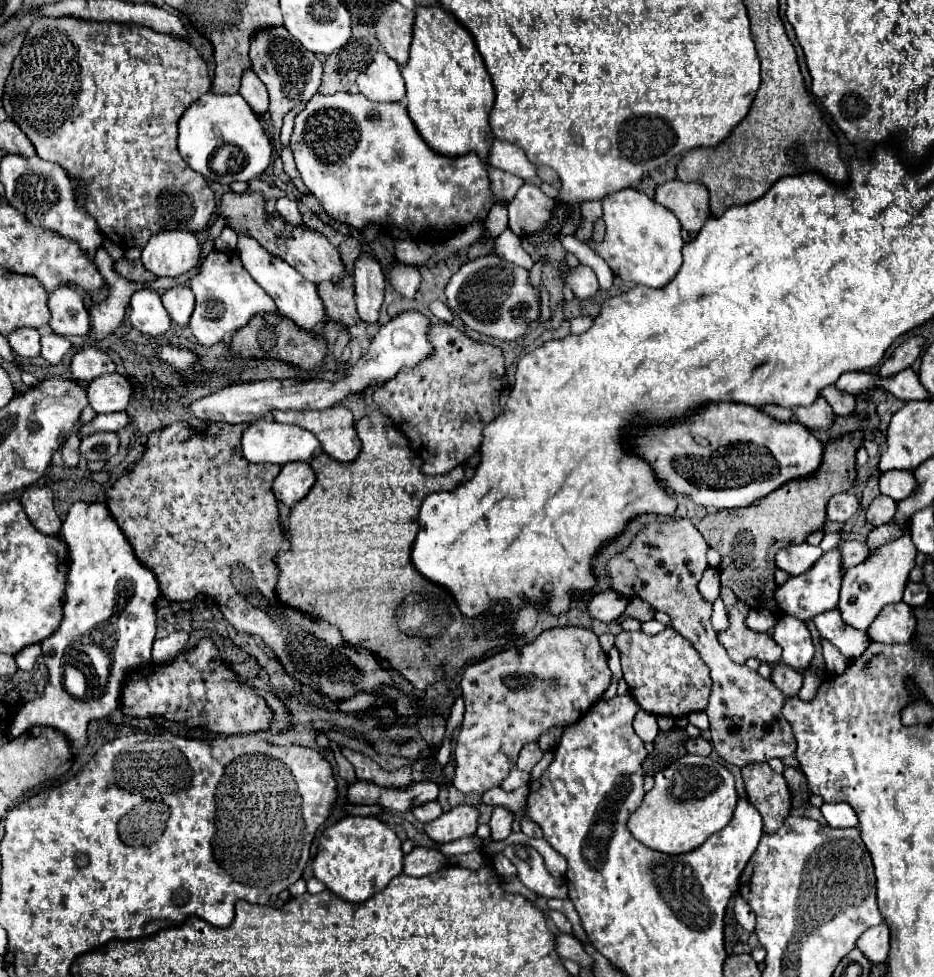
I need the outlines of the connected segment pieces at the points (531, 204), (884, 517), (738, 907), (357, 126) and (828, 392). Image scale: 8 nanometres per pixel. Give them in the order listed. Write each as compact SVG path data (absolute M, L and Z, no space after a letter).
M523 184L509 204L509 228L515 234L531 234L545 228L547 212L553 212L555 200L545 196L537 186Z
M877 496L867 508L867 522L873 526L881 526L887 524L887 520L893 520L893 514L895 514L895 500L887 496Z
M737 894L737 896L735 896L733 912L735 912L737 922L739 922L747 932L753 932L753 930L755 930L755 914L753 914L751 906L743 900L743 896L741 896L741 894Z
M347 92L331 96L315 94L295 116L289 146L303 184L321 202L323 210L357 230L365 228L369 222L377 222L397 238L413 238L421 236L421 232L459 232L459 226L465 228L475 218L485 218L493 204L487 164L473 152L459 160L435 156L435 152L419 140L403 104L379 104L367 100L363 94Z
M827 386L827 388L823 388L819 394L827 400L827 404L829 404L829 406L833 408L833 412L839 414L839 416L851 414L853 408L855 408L855 396L851 396L851 394L847 394L847 392L841 392L841 390L837 390L835 386Z

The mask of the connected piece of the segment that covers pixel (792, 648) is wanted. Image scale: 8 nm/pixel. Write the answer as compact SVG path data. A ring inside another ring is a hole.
M783 616L773 630L773 638L783 648L781 662L797 672L805 670L815 658L813 638L806 624L803 624L799 618Z

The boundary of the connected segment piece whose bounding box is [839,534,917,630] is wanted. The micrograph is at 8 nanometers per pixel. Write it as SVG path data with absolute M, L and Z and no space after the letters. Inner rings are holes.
M905 534L897 542L891 542L891 546L883 546L875 556L867 558L859 566L849 568L843 576L841 596L839 596L839 610L843 614L843 620L849 626L867 630L875 620L875 616L883 610L883 606L901 602L903 590L909 582L909 572L915 566L915 554L917 550L913 548L909 534Z

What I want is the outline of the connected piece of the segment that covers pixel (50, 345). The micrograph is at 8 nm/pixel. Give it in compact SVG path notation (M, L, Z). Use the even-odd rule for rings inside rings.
M45 334L41 336L41 356L49 364L59 364L71 350L71 342L57 334Z

